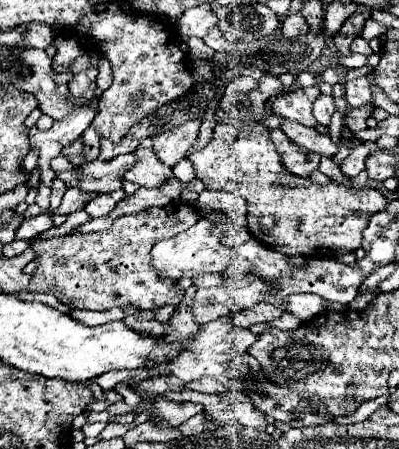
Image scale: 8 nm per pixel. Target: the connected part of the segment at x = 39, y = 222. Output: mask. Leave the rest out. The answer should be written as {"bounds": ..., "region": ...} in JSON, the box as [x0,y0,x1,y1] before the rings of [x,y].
{"bounds":[17,213,53,241],"region":[[[41,213],[37,217],[31,217],[31,219],[25,219],[23,225],[17,229],[17,239],[27,239],[27,241],[33,241],[35,237],[39,237],[41,233],[49,231],[53,227],[53,219],[51,215],[47,213]]]}

